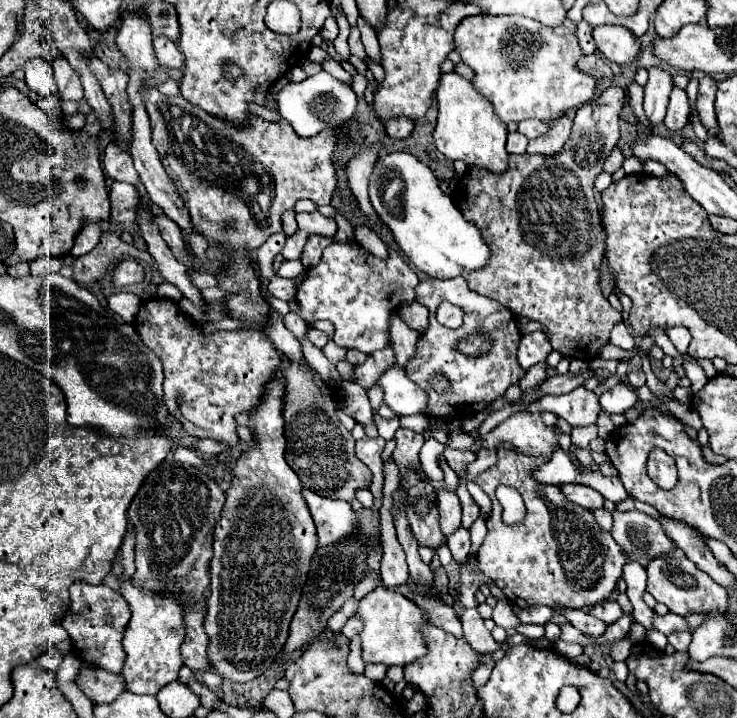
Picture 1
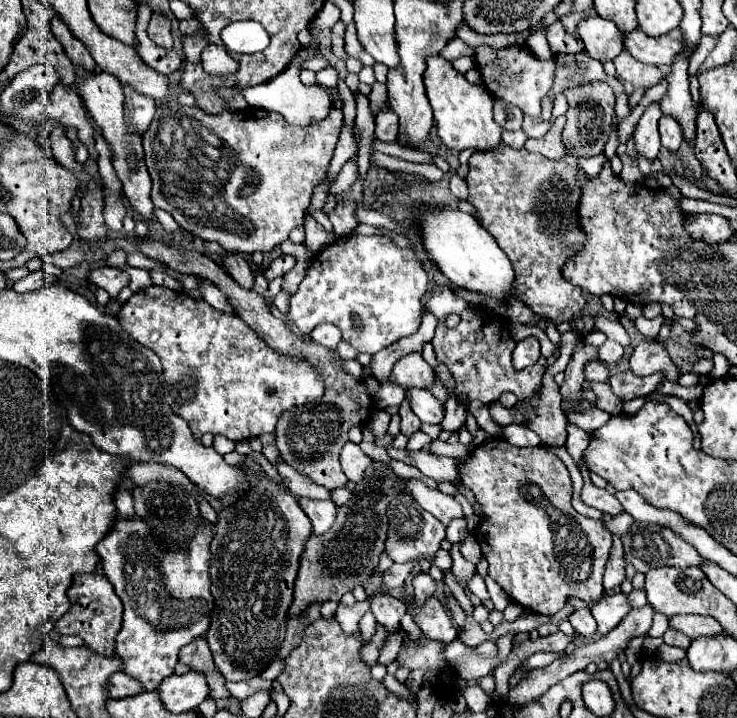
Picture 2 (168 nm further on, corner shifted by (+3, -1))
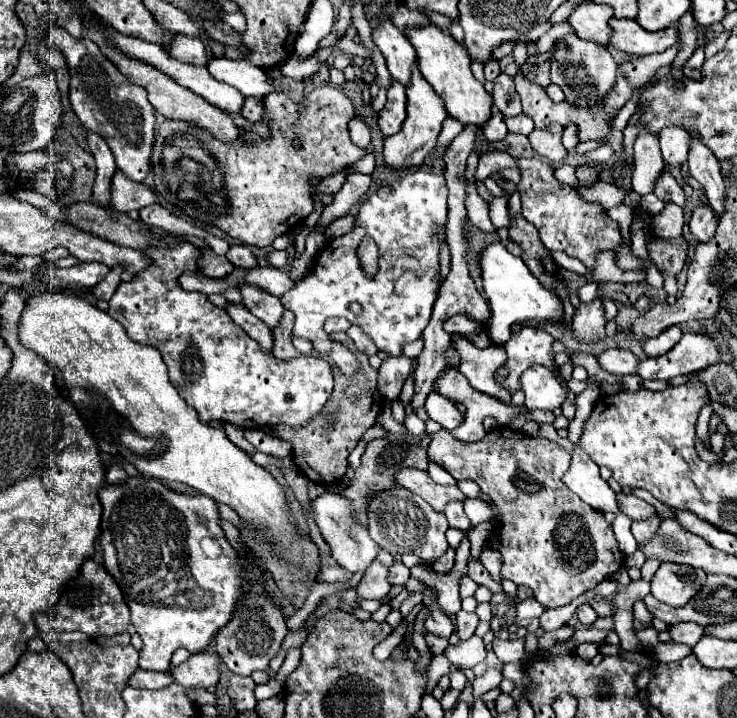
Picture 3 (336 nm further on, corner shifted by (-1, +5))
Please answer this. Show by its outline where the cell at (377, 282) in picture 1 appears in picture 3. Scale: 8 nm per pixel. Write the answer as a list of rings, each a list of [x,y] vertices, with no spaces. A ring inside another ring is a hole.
[[[409,171],[403,179],[387,185],[387,187],[379,187],[371,197],[367,197],[361,203],[359,213],[355,215],[357,225],[351,233],[331,239],[323,251],[319,253],[311,273],[307,277],[303,277],[301,281],[297,281],[283,297],[281,303],[285,309],[293,311],[295,315],[295,327],[293,333],[299,337],[307,337],[313,341],[313,347],[317,351],[317,343],[323,337],[323,323],[327,317],[333,315],[341,315],[347,317],[353,325],[365,327],[367,335],[373,339],[373,343],[377,345],[379,351],[385,351],[387,355],[401,355],[403,345],[411,341],[413,333],[415,339],[421,337],[421,331],[427,327],[429,319],[431,319],[431,311],[433,311],[433,303],[437,297],[437,277],[439,277],[439,243],[433,237],[433,229],[435,225],[443,225],[447,221],[447,185],[445,185],[445,177],[437,171]],[[369,235],[375,239],[377,247],[379,247],[379,273],[375,275],[375,279],[367,279],[365,273],[359,269],[359,259],[357,259],[357,245],[361,243],[361,239]],[[351,301],[359,301],[363,307],[363,315],[357,317],[349,311],[349,303]]]

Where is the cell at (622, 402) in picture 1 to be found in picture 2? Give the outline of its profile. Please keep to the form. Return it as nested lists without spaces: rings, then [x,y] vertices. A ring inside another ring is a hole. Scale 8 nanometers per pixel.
[[[629,369],[623,371],[623,373],[615,373],[611,375],[609,383],[613,387],[613,393],[621,399],[621,401],[629,401],[629,399],[635,399],[635,397],[645,397],[649,393],[653,393],[661,381],[665,379],[665,373],[659,371],[659,373],[653,373],[649,377],[637,377],[633,375]]]

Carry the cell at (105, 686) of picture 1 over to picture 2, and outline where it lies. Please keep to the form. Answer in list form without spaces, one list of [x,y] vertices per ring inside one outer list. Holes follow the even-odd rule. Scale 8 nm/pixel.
[[[123,671],[115,673],[115,675],[111,677],[111,681],[109,681],[109,697],[113,697],[113,699],[131,697],[131,695],[137,695],[137,693],[141,693],[141,691],[143,691],[141,683],[139,683],[137,679],[129,677],[129,675],[123,673]]]

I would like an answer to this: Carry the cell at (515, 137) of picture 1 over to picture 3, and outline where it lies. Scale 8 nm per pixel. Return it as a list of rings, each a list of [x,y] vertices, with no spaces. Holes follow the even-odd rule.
[[[517,115],[517,117],[511,117],[511,119],[505,119],[507,123],[507,129],[509,133],[521,133],[521,135],[529,135],[535,127],[533,127],[533,121],[527,117],[527,115]]]

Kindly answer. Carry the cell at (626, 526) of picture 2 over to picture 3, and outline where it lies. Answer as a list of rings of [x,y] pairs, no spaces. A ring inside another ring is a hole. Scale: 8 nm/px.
[[[655,515],[653,519],[633,521],[633,523],[631,523],[631,533],[635,535],[637,543],[643,543],[643,541],[647,541],[647,539],[651,539],[651,537],[655,535],[659,523],[661,523],[661,517],[657,517],[657,515]]]

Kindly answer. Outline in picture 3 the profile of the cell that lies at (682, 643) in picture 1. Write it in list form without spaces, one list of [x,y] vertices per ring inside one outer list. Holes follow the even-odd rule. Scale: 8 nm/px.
[[[675,623],[669,627],[669,633],[675,643],[687,643],[689,647],[695,647],[695,643],[705,635],[703,627],[697,623]]]

